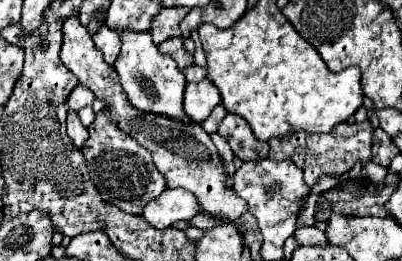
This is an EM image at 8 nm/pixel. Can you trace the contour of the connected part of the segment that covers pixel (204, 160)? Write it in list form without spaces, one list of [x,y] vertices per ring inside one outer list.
[[[66,17],[64,25],[62,25],[62,33],[64,33],[64,41],[62,41],[62,51],[60,51],[60,59],[62,63],[80,79],[80,85],[92,89],[96,93],[98,99],[106,101],[106,107],[112,113],[112,121],[124,129],[128,135],[136,137],[136,141],[140,141],[140,145],[144,145],[146,149],[152,151],[154,163],[158,167],[158,171],[166,177],[168,187],[182,187],[188,189],[196,195],[196,199],[200,201],[200,207],[204,213],[210,213],[214,217],[226,217],[228,221],[232,221],[234,225],[238,225],[238,217],[248,211],[248,205],[244,205],[244,201],[240,201],[240,197],[234,195],[232,189],[224,187],[226,175],[222,169],[222,161],[220,155],[210,139],[210,135],[202,129],[202,125],[198,123],[180,123],[180,121],[170,121],[168,117],[160,117],[160,115],[152,115],[152,113],[140,113],[138,109],[134,109],[120,85],[118,73],[114,71],[112,65],[108,65],[102,59],[100,49],[94,47],[92,35],[88,33],[88,29],[84,29],[84,25],[80,25],[78,17]]]

